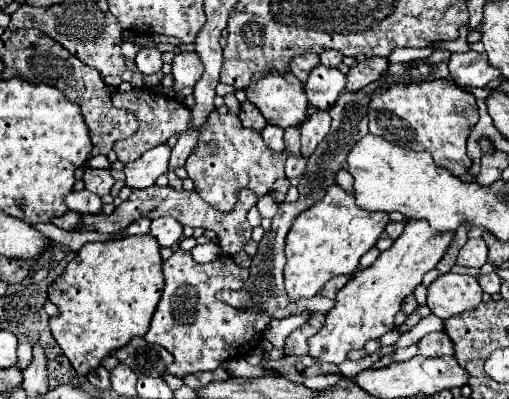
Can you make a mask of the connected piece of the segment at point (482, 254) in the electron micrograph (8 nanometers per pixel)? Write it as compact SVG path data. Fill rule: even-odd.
M483 238L467 240L467 244L459 250L459 256L457 256L459 266L481 268L485 262L487 262L487 246L485 246Z

